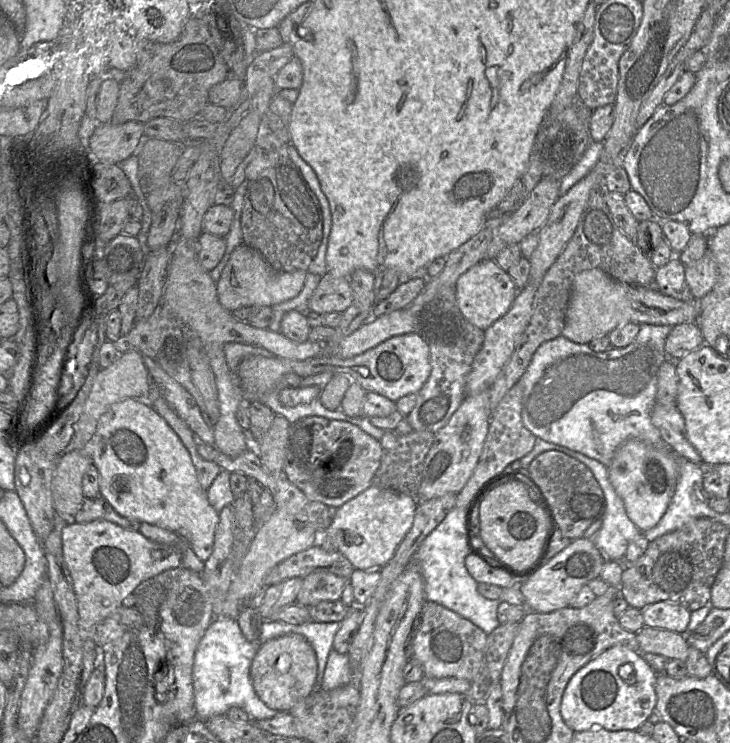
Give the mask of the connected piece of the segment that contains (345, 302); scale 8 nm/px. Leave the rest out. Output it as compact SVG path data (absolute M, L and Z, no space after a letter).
M326 272L319 281L309 302L310 311L319 314L343 313L353 303L353 291L349 278Z

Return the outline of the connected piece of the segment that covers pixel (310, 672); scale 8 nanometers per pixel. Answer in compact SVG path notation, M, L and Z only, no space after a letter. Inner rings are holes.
M287 634L261 644L250 666L250 679L255 693L269 708L289 711L299 700L308 696L317 678L316 654L306 638Z

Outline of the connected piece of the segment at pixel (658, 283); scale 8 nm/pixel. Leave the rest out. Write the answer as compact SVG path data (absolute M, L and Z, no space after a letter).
M673 257L667 264L658 268L655 272L654 286L666 296L673 297L683 302L695 300L685 280L685 265Z

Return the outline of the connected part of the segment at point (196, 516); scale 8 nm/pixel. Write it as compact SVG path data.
M128 398L113 404L101 415L96 431L84 450L98 470L100 497L119 515L170 530L187 541L202 562L209 558L213 551L219 512L209 504L207 491L198 481L188 451L148 403Z

